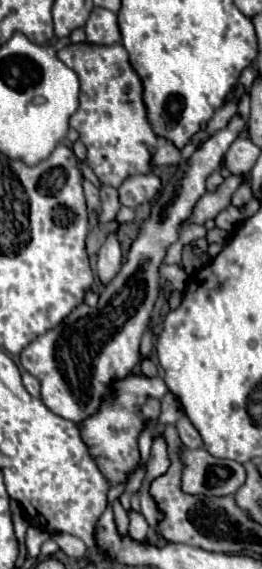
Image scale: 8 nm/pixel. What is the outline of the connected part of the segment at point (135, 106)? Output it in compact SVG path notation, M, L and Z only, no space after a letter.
M74 43L58 51L58 59L76 71L80 79L80 105L70 117L70 127L80 133L86 145L86 161L102 181L118 189L124 179L132 175L146 175L154 171L152 155L158 137L146 119L146 105L142 99L142 79L132 69L126 49L120 43L92 45Z

